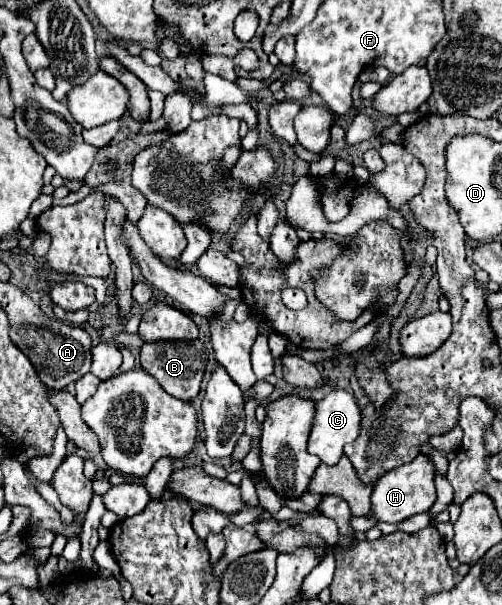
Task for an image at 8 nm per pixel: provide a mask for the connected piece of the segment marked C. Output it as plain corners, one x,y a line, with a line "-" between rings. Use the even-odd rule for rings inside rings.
330,391
322,401
316,403
316,415
312,421
310,437
308,437
308,453
314,453
320,457
326,465
336,465
342,457
344,445
352,443
360,433
360,409
354,401
354,397
348,391

